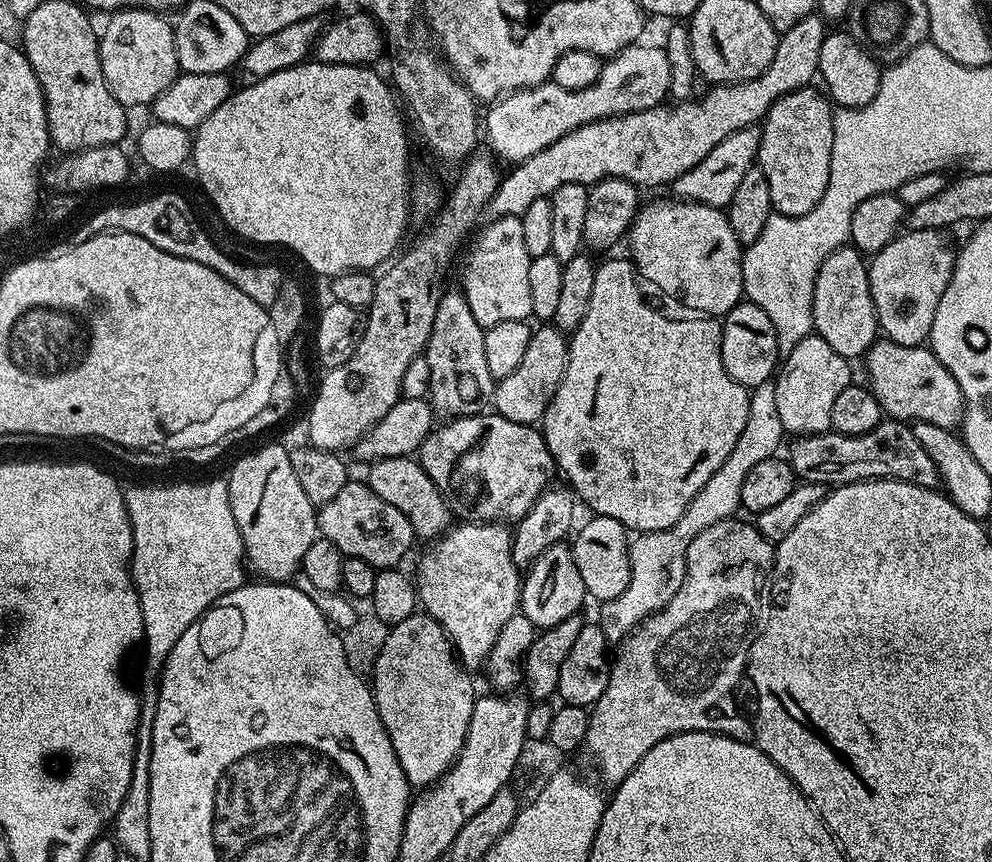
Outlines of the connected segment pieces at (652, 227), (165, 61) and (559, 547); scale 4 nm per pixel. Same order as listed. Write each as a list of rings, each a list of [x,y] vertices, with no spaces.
[[[667,199],[656,200],[653,204],[645,203],[637,212],[630,229],[631,263],[635,271],[641,277],[644,275],[658,291],[673,296],[678,303],[685,304],[688,308],[693,308],[696,311],[693,313],[704,318],[723,318],[734,305],[741,303],[744,296],[742,246],[738,238],[734,238],[734,230],[730,230],[728,217],[721,209],[696,204],[693,200]]]
[[[121,8],[107,17],[108,25],[99,33],[102,74],[108,95],[118,98],[125,109],[139,104],[150,106],[174,82],[180,72],[174,46],[173,25],[163,15],[149,8]]]
[[[561,542],[550,546],[550,550],[542,550],[538,559],[532,561],[520,585],[519,615],[530,618],[530,622],[538,630],[558,626],[558,622],[566,622],[566,618],[577,615],[586,601],[582,574],[578,574],[578,566],[574,562],[574,554],[567,543]]]

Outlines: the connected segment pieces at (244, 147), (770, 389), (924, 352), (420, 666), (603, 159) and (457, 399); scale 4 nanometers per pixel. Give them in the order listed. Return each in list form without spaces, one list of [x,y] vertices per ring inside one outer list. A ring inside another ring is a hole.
[[[303,62],[298,65],[290,66],[289,69],[278,70],[276,74],[270,74],[269,77],[262,77],[255,82],[245,83],[244,89],[233,91],[230,98],[226,98],[226,102],[222,102],[222,106],[218,106],[218,110],[214,110],[214,114],[210,114],[210,118],[206,118],[206,122],[202,122],[200,127],[195,129],[194,139],[191,141],[191,157],[190,164],[196,167],[196,176],[200,179],[200,184],[204,187],[206,195],[212,199],[212,204],[216,207],[216,212],[237,232],[240,236],[245,236],[248,240],[253,240],[256,244],[281,244],[284,248],[289,248],[292,252],[297,252],[302,259],[308,263],[308,268],[312,272],[317,272],[320,276],[331,278],[342,274],[343,272],[358,272],[361,270],[376,270],[380,263],[391,261],[397,255],[398,249],[401,247],[400,239],[404,236],[404,227],[410,221],[410,183],[408,184],[408,132],[404,129],[405,117],[402,115],[401,105],[398,103],[397,97],[394,95],[393,89],[390,87],[389,81],[384,80],[376,73],[377,69],[372,66],[358,65],[330,65],[321,64],[319,62]]]
[[[769,382],[751,389],[748,397],[748,413],[746,414],[746,427],[743,428],[738,442],[734,442],[734,450],[730,450],[730,458],[714,470],[714,475],[694,494],[694,502],[682,510],[682,518],[674,522],[666,530],[639,533],[631,541],[628,553],[630,554],[630,582],[618,598],[603,601],[598,617],[600,629],[606,634],[610,642],[619,642],[629,636],[637,626],[644,623],[649,616],[674,598],[680,592],[684,575],[688,569],[688,551],[690,542],[702,534],[714,522],[733,519],[741,511],[742,482],[750,469],[758,466],[758,462],[771,460],[776,452],[785,443],[786,433],[782,426],[782,418],[778,418],[778,405],[774,402],[774,383]]]
[[[887,338],[877,339],[868,349],[867,383],[876,395],[876,401],[885,417],[905,422],[933,424],[952,430],[963,421],[964,395],[954,382],[954,374],[942,366],[931,347],[902,346]]]
[[[417,614],[387,629],[384,645],[379,645],[370,671],[370,687],[382,726],[394,746],[394,754],[402,766],[409,785],[423,790],[445,776],[458,758],[466,742],[466,730],[470,730],[470,714],[474,714],[474,702],[478,695],[472,689],[469,669],[460,662],[452,641],[442,630],[440,623],[430,615]]]
[[[813,14],[802,18],[776,41],[774,58],[758,78],[741,84],[718,84],[709,87],[701,100],[691,98],[667,106],[611,116],[595,120],[578,130],[570,130],[558,142],[538,150],[503,173],[498,190],[486,206],[489,221],[503,216],[523,216],[534,202],[552,197],[558,186],[583,184],[591,186],[606,178],[622,178],[641,190],[671,186],[686,170],[694,170],[722,138],[763,121],[764,115],[786,94],[807,88],[817,79],[820,67],[818,54],[826,35],[823,16]]]
[[[445,291],[438,302],[438,314],[434,314],[434,326],[430,330],[428,346],[422,355],[430,362],[430,386],[427,399],[433,413],[440,418],[474,416],[485,411],[484,403],[491,401],[494,381],[490,366],[486,366],[486,342],[484,328],[474,318],[470,302],[463,291]]]

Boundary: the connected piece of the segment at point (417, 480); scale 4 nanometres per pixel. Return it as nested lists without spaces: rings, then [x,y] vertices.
[[[412,456],[382,458],[371,461],[367,468],[366,483],[368,487],[374,490],[374,494],[378,494],[378,498],[386,498],[386,502],[390,502],[390,506],[398,506],[398,510],[402,510],[402,514],[406,514],[413,533],[419,539],[421,536],[424,542],[431,542],[448,531],[450,527],[448,502],[438,490],[438,486],[434,486],[434,482],[430,482],[419,459]]]

